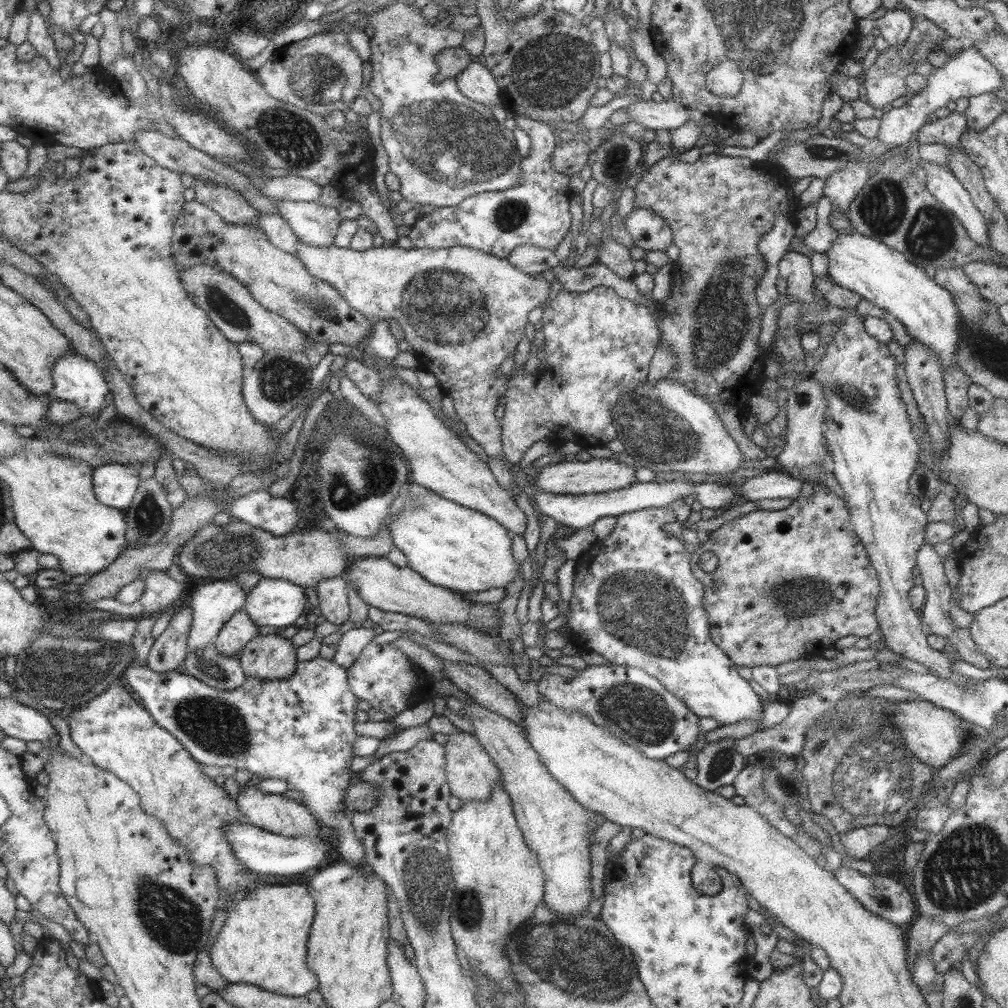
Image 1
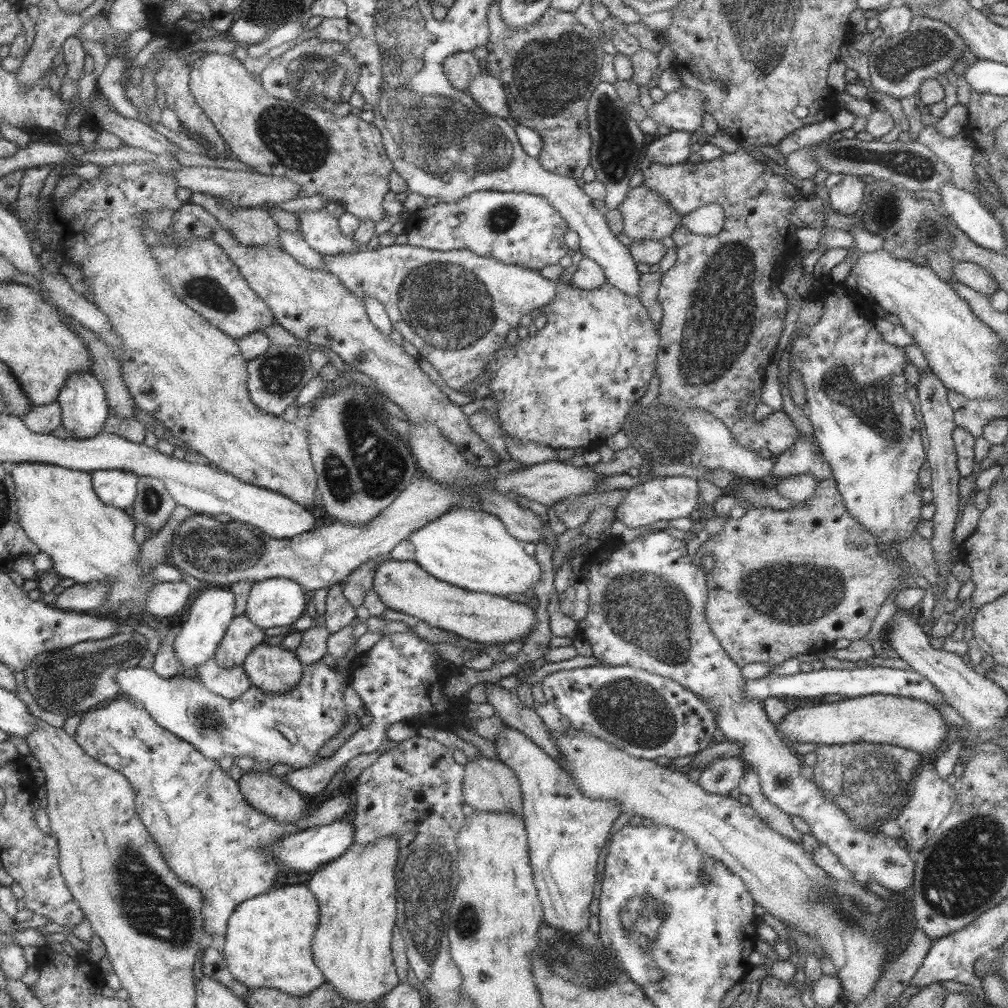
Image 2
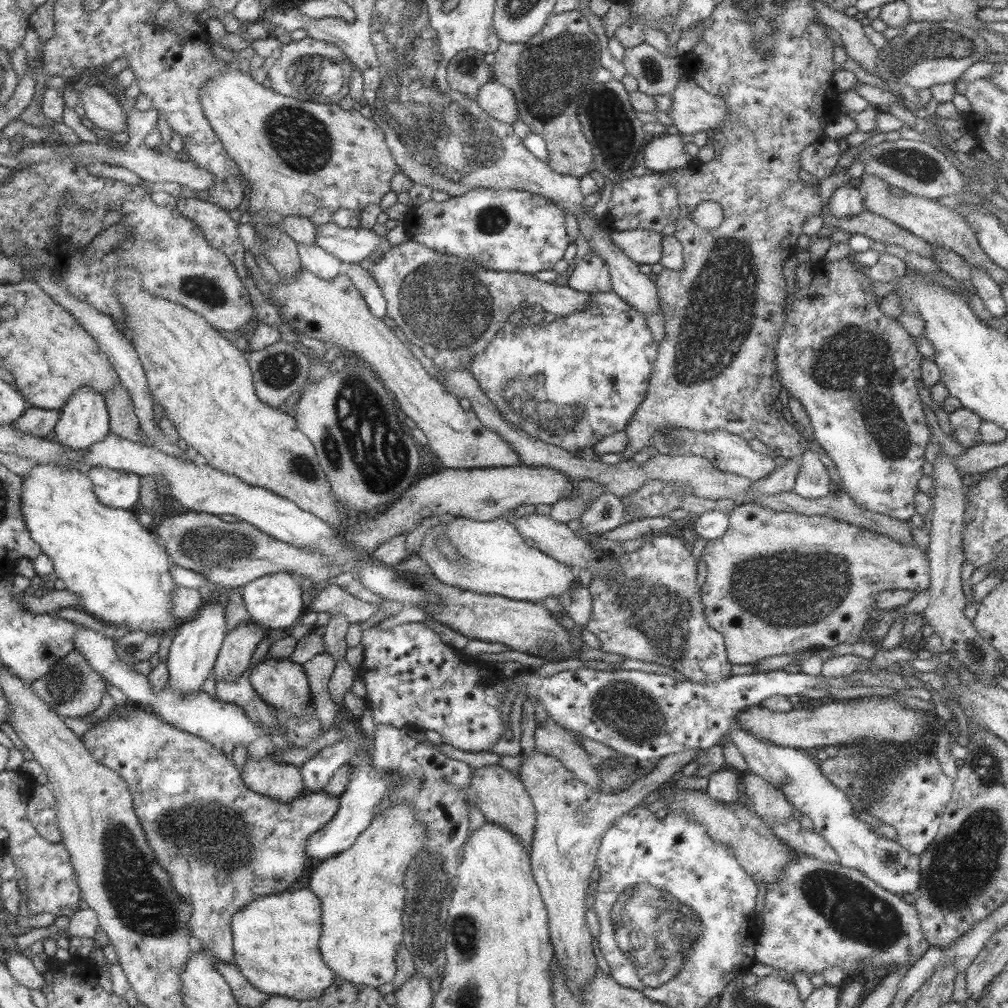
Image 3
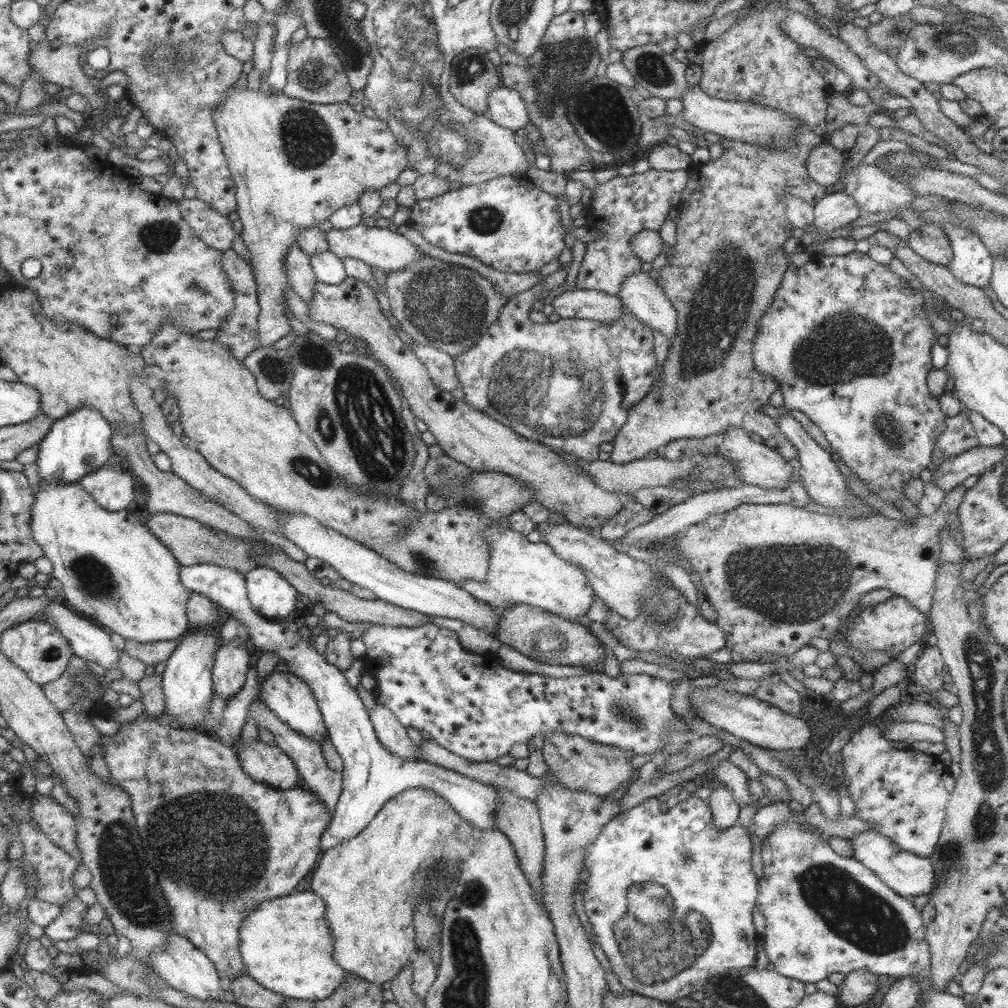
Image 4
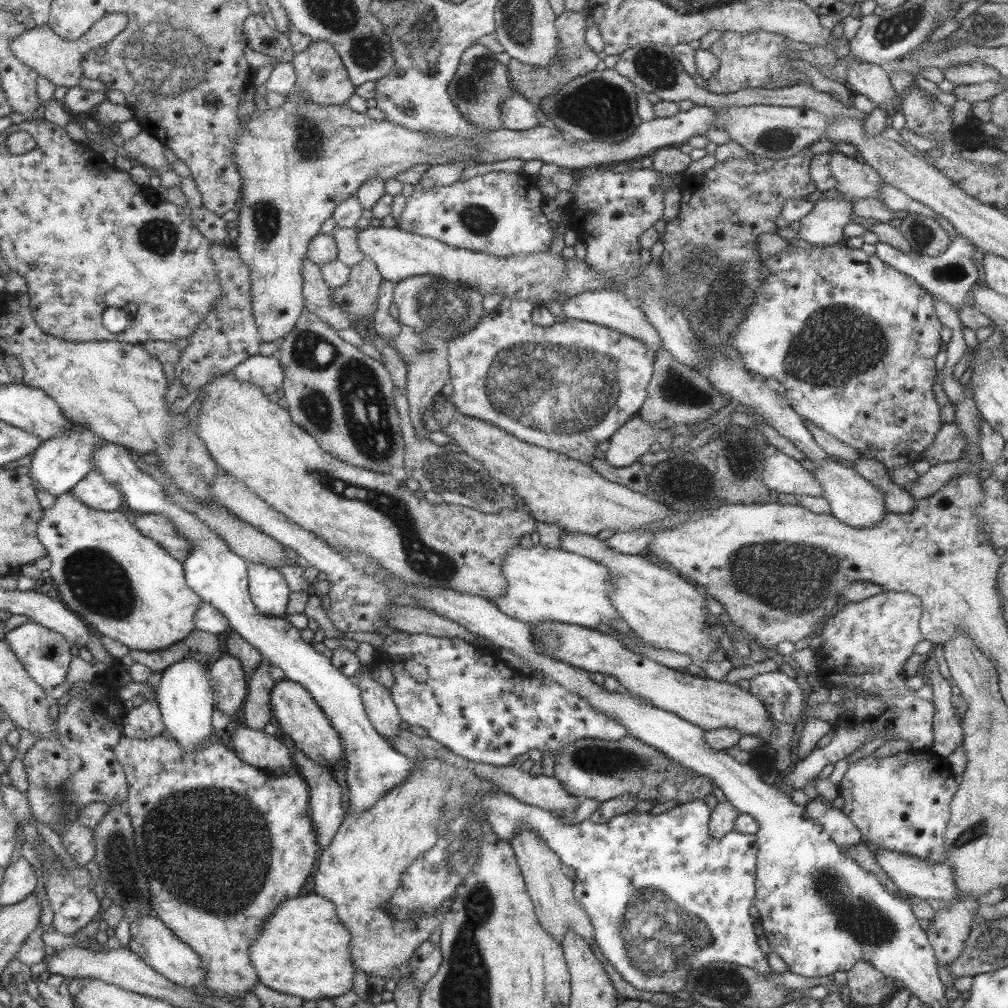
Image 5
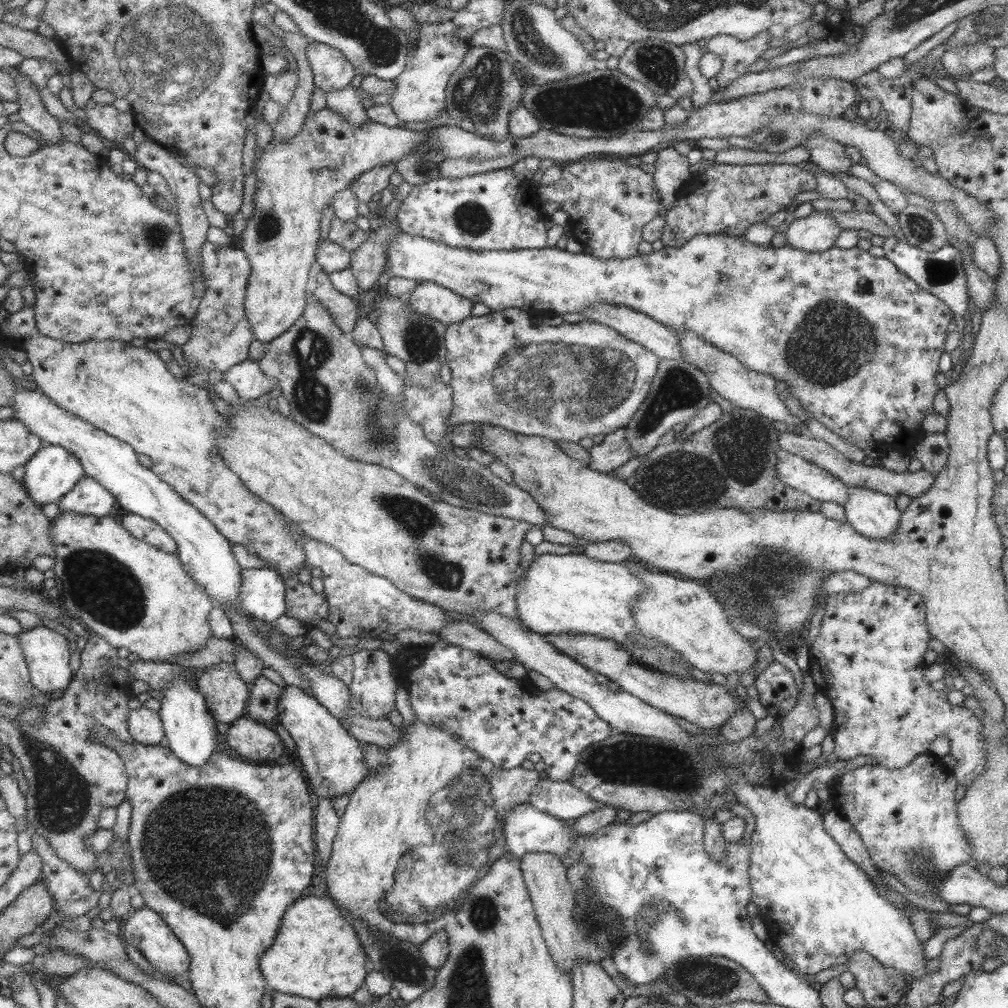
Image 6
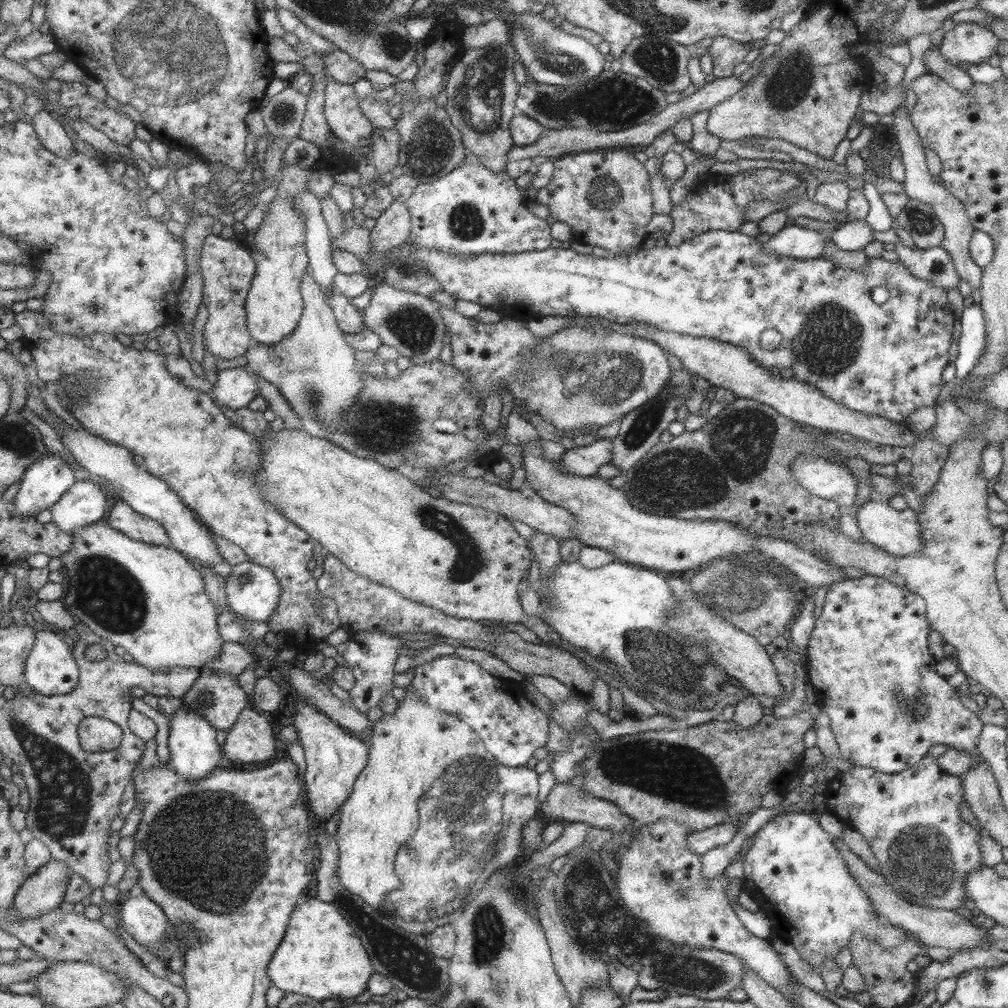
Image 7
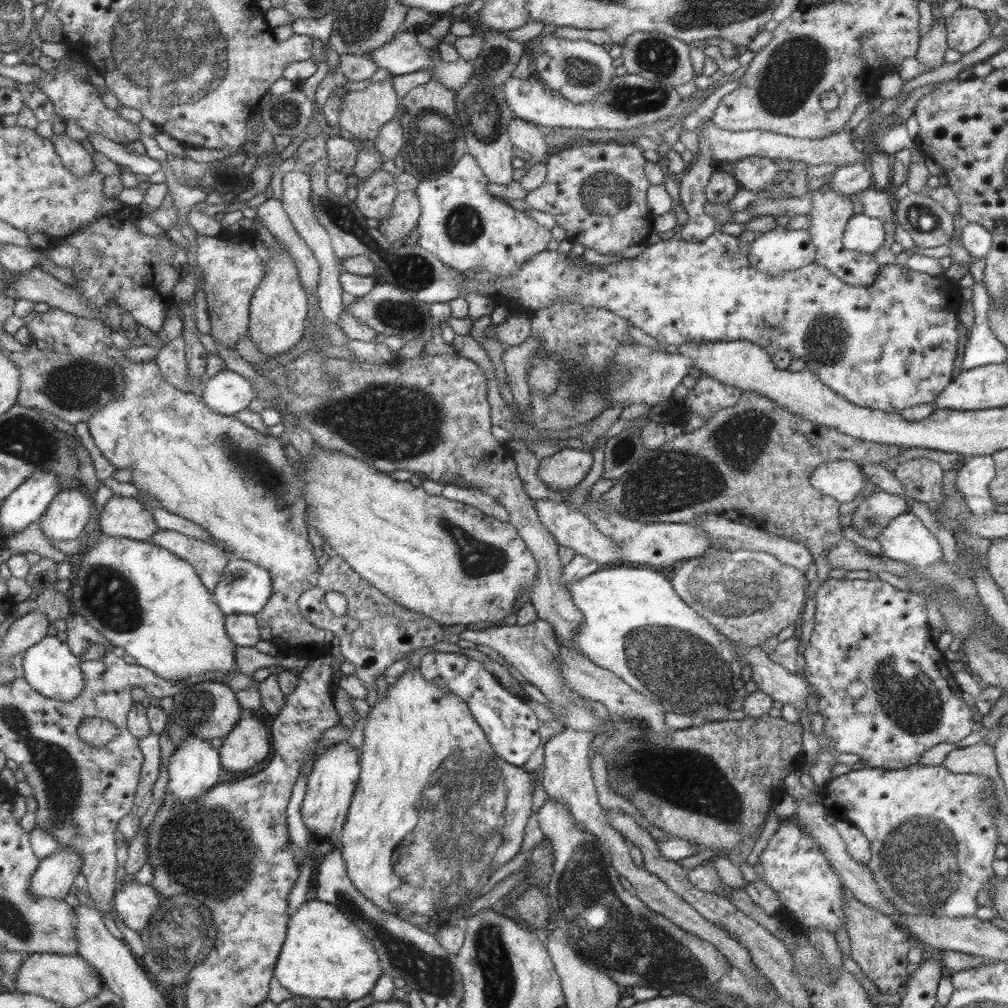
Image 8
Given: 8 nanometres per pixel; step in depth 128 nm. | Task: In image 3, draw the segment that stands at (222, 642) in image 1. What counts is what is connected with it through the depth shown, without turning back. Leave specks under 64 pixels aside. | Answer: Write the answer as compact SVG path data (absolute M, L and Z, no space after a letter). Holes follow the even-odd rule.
M251 620L237 625L227 634L215 661L214 680L217 682L235 682L243 672L250 668L251 654L263 632Z

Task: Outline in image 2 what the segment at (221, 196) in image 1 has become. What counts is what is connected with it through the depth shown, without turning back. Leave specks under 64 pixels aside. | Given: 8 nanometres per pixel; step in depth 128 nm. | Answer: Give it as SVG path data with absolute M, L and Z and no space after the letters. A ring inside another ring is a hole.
M199 191L191 193L189 202L214 215L219 224L231 231L243 246L261 245L282 250L280 229L267 211L260 210L259 207L245 209L236 206L233 212L227 211L217 204L217 197Z

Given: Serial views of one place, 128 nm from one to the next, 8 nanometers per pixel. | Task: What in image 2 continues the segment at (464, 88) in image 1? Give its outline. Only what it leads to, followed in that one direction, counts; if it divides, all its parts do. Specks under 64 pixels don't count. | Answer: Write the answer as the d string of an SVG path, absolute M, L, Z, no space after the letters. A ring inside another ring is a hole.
M483 69L482 73L467 85L465 92L487 113L505 118L510 110L503 89L503 84Z

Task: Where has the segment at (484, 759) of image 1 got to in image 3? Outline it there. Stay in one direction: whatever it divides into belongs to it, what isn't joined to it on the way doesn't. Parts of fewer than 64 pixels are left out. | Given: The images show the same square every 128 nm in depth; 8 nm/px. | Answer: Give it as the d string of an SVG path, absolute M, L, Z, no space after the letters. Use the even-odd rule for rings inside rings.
M499 764L474 768L470 773L470 790L474 792L474 806L479 808L485 820L506 827L511 834L519 838L529 854L536 814L532 799L516 772L505 769Z

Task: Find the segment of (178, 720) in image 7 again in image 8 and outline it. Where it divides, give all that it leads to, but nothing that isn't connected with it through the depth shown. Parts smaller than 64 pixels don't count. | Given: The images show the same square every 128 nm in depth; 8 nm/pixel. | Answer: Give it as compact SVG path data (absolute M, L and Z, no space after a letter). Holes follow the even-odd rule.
M191 735L174 748L168 761L168 781L166 792L175 796L178 803L185 804L194 801L195 797L201 796L217 783L217 776L221 772L219 768L220 754L217 749L211 747L209 740Z

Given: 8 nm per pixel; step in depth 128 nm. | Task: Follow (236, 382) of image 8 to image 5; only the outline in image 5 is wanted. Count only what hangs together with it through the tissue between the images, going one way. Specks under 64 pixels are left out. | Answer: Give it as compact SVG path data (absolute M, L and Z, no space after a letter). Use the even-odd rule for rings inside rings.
M254 354L229 372L239 381L258 386L265 396L282 388L282 381L285 380L285 372L275 354Z

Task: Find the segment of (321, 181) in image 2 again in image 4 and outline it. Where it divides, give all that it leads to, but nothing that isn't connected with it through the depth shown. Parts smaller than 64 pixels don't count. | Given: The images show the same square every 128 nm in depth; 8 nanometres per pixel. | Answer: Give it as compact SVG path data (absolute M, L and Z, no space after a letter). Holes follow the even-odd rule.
M235 87L231 89L230 93L226 94L222 101L218 102L217 109L214 110L213 121L222 150L227 160L229 160L229 171L233 177L237 193L238 209L235 211L242 224L242 241L249 252L252 269L255 270L255 282L258 282L259 306L262 307L259 310L258 316L259 342L260 346L269 347L282 336L291 333L287 317L283 315L284 305L281 302L284 301L283 289L290 287L289 278L286 278L285 256L287 249L290 249L295 244L295 236L297 236L298 230L316 226L321 220L327 220L335 210L342 209L343 206L350 206L352 203L357 203L366 190L379 191L383 186L395 183L398 174L403 169L408 168L409 159L407 159L406 147L402 145L402 142L398 142L397 138L394 138L393 131L389 129L386 122L381 122L374 117L365 117L362 113L353 111L346 102L328 105L313 104L312 102L305 103L302 99L289 98L282 92L266 93L259 91L259 89L251 90L247 87Z

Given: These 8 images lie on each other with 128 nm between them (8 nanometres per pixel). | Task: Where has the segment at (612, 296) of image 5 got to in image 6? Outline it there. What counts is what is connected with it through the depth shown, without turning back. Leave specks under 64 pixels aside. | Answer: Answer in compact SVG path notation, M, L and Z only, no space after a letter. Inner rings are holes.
M611 303L589 305L585 309L581 309L580 313L581 316L585 316L587 321L604 324L625 338L639 343L639 346L643 346L651 351L658 359L673 359L686 364L686 358L684 358L684 354L680 352L678 347L675 331L671 331L671 329L660 322L655 322L655 319L649 318L646 314L634 311L632 308Z

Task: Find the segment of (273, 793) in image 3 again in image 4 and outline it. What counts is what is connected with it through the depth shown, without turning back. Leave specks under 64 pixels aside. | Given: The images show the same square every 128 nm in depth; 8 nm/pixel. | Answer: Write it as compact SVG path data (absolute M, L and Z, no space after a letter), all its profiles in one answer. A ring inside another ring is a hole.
M259 739L237 744L237 757L242 769L255 782L277 790L289 790L300 783L293 760L277 745Z

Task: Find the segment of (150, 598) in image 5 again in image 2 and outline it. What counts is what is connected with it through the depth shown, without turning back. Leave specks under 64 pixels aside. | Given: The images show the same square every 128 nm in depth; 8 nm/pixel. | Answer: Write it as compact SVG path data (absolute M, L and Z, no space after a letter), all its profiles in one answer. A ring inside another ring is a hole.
M17 463L9 471L15 479L18 495L18 513L28 538L41 552L53 559L53 571L61 578L72 578L79 584L105 581L112 584L105 609L124 615L122 606L130 600L137 604L138 614L143 610L150 590L157 582L146 582L146 574L153 566L140 566L135 548L135 521L130 511L106 505L96 493L91 473L66 467Z

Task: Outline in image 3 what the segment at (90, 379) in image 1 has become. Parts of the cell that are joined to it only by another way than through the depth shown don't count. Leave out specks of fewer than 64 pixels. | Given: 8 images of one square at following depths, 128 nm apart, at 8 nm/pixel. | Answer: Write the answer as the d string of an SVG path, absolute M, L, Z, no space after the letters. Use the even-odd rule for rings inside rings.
M83 387L71 396L67 406L61 411L61 418L54 431L56 442L65 446L66 454L63 459L55 462L55 466L63 467L65 470L79 470L83 458L91 452L91 446L97 442L103 442L111 434L110 411L106 404L106 397L95 391L93 387Z

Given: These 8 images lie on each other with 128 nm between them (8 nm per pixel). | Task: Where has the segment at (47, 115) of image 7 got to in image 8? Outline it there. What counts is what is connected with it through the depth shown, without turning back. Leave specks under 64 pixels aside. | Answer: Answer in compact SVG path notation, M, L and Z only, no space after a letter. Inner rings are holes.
M66 133L53 134L51 139L62 158L62 163L73 174L88 178L88 174L96 169L94 158L77 140L70 138Z

